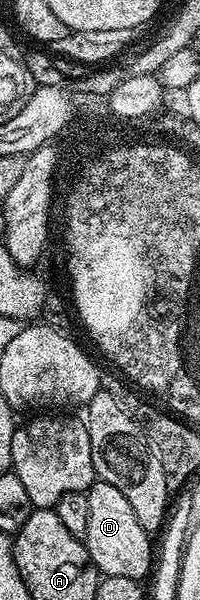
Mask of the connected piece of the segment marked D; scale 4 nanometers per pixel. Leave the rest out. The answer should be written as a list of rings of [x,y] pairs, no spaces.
[[[94,481],[87,491],[87,505],[87,532],[83,541],[98,575],[106,578],[127,576],[127,580],[136,582],[148,579],[155,566],[155,542],[143,524],[139,524],[123,492],[112,484]]]

